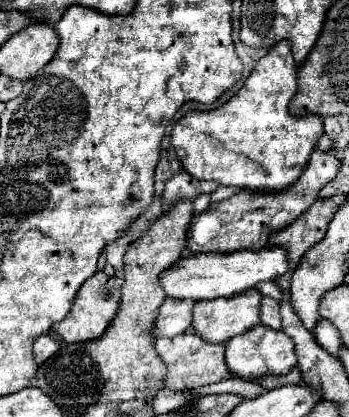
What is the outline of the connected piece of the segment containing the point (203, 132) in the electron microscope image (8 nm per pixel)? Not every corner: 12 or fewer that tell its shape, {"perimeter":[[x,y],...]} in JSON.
{"perimeter":[[287,40],[215,110],[185,112],[171,144],[199,180],[275,192],[323,134],[287,104]]}

